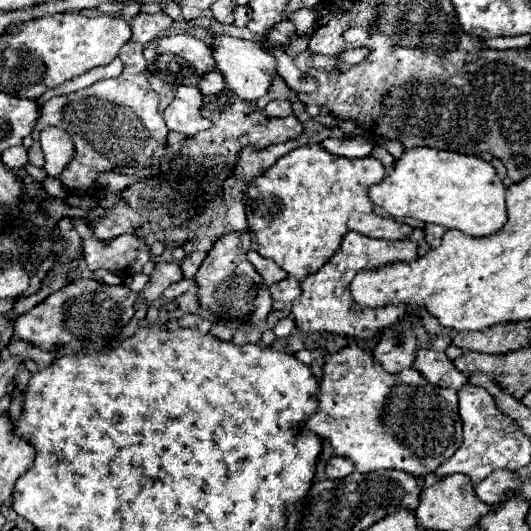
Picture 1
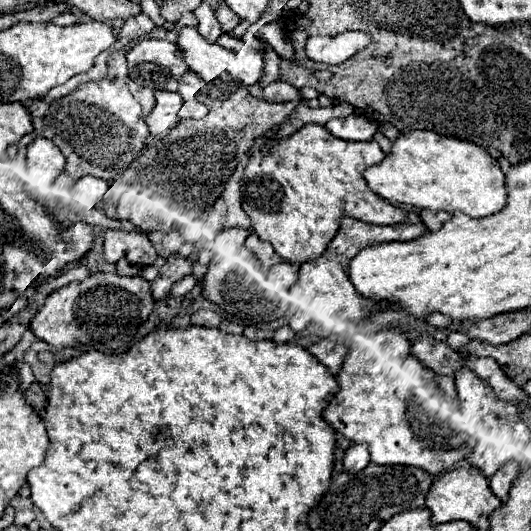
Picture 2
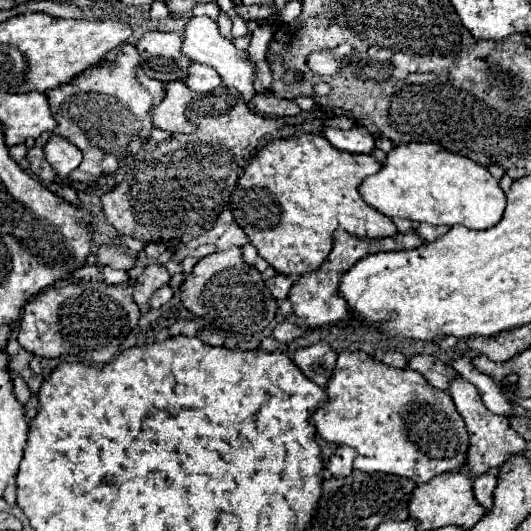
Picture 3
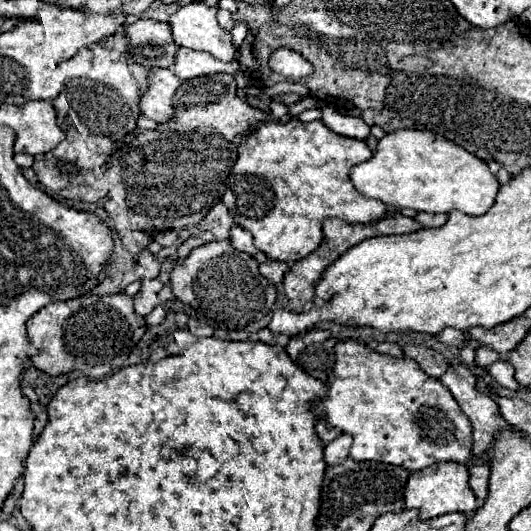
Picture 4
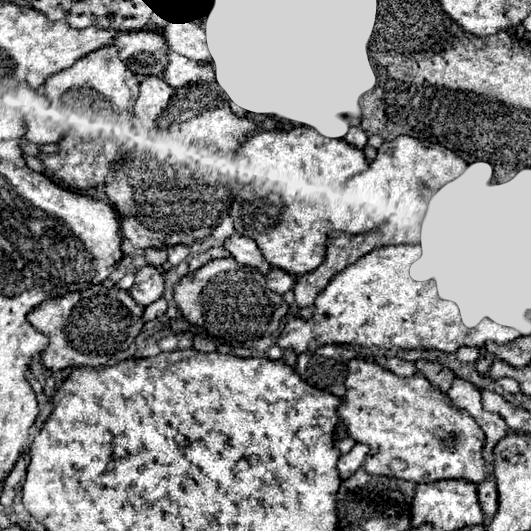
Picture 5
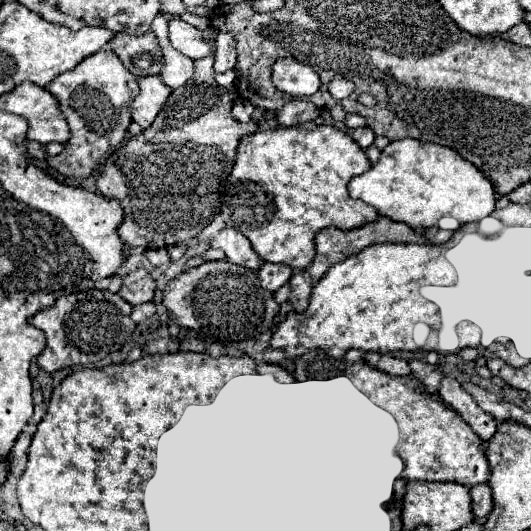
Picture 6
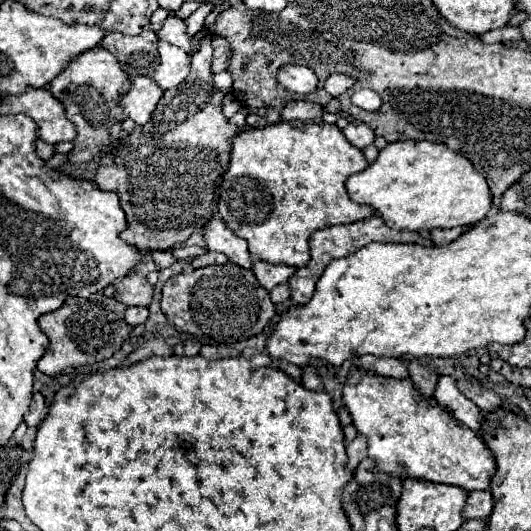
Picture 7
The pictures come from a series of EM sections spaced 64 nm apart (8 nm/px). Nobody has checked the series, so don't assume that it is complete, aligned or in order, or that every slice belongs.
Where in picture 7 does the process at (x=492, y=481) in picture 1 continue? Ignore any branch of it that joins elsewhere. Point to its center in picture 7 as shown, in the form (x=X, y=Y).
(x=480, y=504)

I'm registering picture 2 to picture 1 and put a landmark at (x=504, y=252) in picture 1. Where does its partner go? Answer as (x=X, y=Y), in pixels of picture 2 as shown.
(x=505, y=238)

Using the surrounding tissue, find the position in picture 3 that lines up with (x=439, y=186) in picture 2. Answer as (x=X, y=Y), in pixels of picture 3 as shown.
(x=438, y=200)

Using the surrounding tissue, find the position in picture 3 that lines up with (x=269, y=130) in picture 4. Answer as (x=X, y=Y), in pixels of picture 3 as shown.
(x=273, y=142)

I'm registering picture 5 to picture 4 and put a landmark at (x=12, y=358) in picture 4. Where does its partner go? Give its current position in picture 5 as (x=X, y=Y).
(x=13, y=348)

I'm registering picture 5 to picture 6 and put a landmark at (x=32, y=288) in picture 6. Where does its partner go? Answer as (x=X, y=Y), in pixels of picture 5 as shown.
(x=37, y=290)

